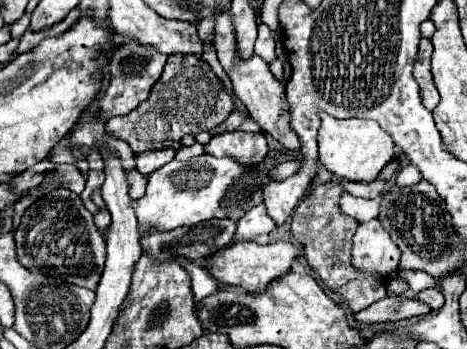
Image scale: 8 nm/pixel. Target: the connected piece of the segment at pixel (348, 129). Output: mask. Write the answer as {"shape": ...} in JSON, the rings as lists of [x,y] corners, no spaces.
{"shape":[[[320,114],[322,126],[318,132],[318,148],[320,148],[320,162],[338,178],[352,180],[352,182],[372,182],[380,170],[396,160],[396,144],[392,136],[378,126],[374,120],[336,120],[330,114]]]}

